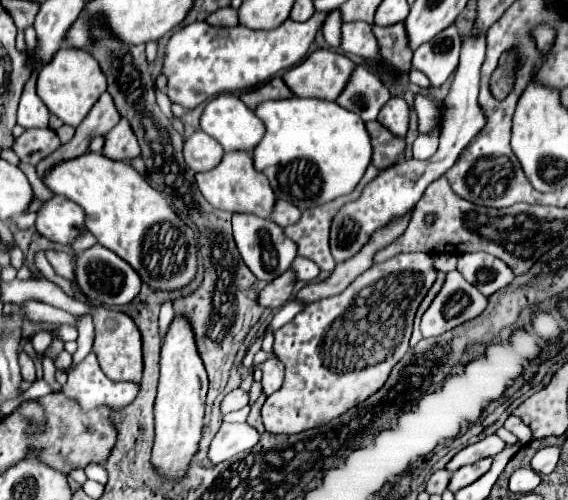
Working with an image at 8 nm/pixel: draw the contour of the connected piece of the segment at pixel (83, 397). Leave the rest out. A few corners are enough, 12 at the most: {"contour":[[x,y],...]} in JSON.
{"contour":[[94,352],[68,372],[62,392],[82,410],[116,412],[136,398],[138,384],[112,382]]}

